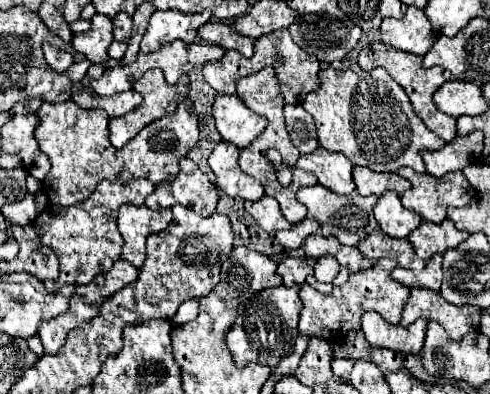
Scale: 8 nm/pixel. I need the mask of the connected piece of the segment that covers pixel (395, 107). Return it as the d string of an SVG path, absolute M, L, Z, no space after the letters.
M327 67L319 77L319 89L311 91L303 101L305 109L301 105L285 105L285 125L291 143L301 155L315 151L321 143L323 149L343 153L353 165L373 171L395 173L401 167L411 167L417 173L425 173L421 151L437 151L445 145L445 141L431 133L415 115L407 93L383 67L373 71L341 71Z

